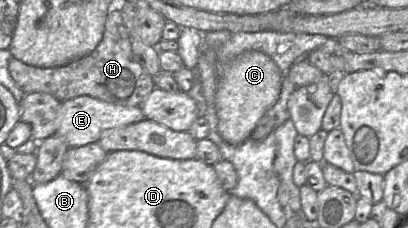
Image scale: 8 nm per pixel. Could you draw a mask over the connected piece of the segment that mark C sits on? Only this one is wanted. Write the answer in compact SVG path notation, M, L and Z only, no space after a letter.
M246 51L228 62L217 59L216 69L218 131L226 142L237 145L250 138L260 118L278 100L283 74L271 57L261 51Z

